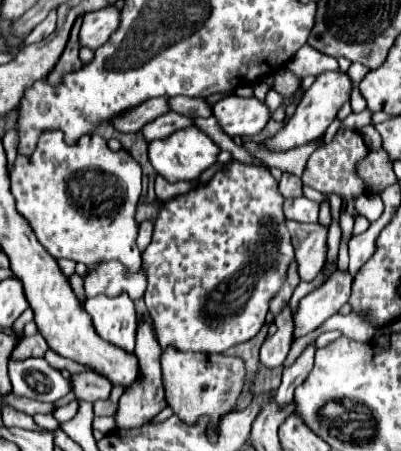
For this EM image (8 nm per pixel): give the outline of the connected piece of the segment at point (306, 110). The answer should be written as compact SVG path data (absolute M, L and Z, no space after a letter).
M329 71L317 77L317 81L311 85L311 89L305 91L299 107L295 109L293 117L285 123L285 127L267 143L267 147L271 151L287 151L291 147L299 147L305 145L317 137L321 137L327 127L333 123L333 119L337 117L339 109L351 99L351 91L353 91L353 83L349 79L347 73L341 71Z

